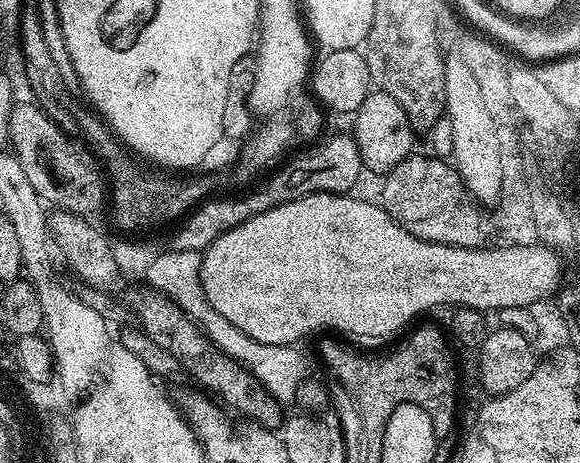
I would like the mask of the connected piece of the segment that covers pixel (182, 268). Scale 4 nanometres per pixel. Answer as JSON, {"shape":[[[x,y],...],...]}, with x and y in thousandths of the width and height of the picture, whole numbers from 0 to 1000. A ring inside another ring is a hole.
{"shape":[[[300,540],[279,544],[271,562],[262,564],[247,594],[248,607],[262,624],[272,626],[295,646],[333,702],[391,771],[397,784],[421,795],[460,838],[460,847],[474,866],[486,873],[510,870],[516,829],[526,823],[526,773],[510,754],[510,745],[483,747],[481,743],[453,743],[433,726],[426,726],[405,700],[398,700],[378,674],[364,665],[357,639],[347,620],[347,549],[338,540]]]}

